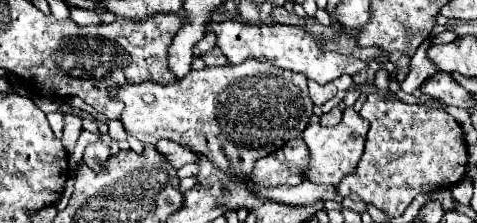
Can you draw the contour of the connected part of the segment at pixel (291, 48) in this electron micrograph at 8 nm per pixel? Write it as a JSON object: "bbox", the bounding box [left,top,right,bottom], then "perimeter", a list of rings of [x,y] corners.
{"bbox":[208,20,368,84],"perimeter":[[[224,20],[224,22],[212,22],[208,24],[208,32],[216,32],[218,36],[218,48],[224,52],[224,56],[230,60],[230,64],[242,64],[246,58],[258,58],[268,60],[284,70],[302,72],[306,78],[316,80],[318,84],[328,84],[342,74],[358,74],[368,66],[368,62],[362,62],[354,56],[344,56],[332,50],[324,50],[320,42],[304,28],[304,26],[244,26],[236,20]]]}

